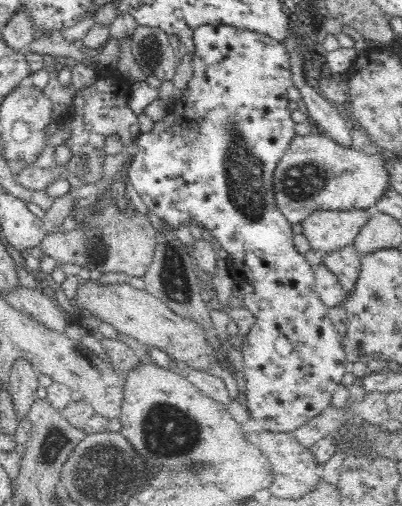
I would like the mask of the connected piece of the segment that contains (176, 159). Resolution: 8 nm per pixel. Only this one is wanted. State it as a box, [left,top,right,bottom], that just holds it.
[128,25,350,433]

